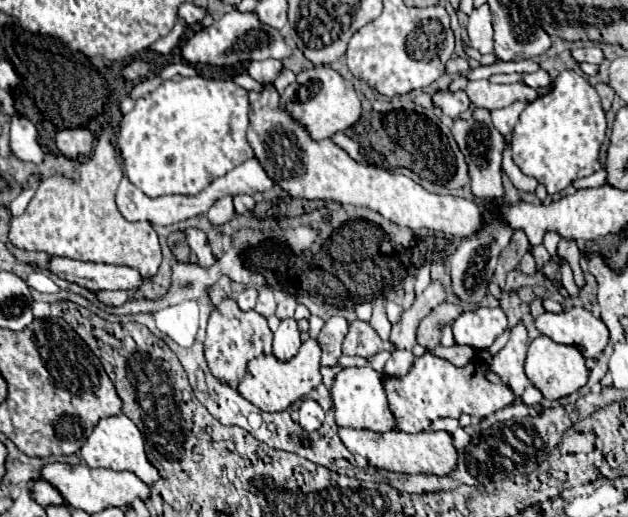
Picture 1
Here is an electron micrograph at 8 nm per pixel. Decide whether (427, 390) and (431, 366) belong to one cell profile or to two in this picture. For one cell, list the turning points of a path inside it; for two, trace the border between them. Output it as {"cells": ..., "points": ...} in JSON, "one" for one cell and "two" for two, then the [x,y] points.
{"cells":"one","points":[[425,385]]}

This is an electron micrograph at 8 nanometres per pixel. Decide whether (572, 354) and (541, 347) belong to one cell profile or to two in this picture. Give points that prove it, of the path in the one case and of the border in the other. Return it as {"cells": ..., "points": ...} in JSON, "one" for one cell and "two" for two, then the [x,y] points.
{"cells":"one","points":[[554,355]]}

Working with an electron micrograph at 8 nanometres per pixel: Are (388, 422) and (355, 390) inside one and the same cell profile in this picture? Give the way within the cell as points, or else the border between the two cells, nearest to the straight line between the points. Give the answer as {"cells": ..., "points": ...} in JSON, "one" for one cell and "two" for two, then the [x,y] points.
{"cells":"one","points":[[373,404]]}

